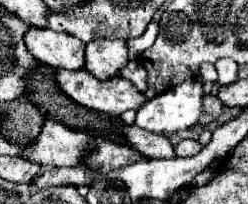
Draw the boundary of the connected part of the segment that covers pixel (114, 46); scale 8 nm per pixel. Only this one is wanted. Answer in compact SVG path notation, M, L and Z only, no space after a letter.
M93 39L85 49L85 69L97 79L115 77L127 63L125 41Z

